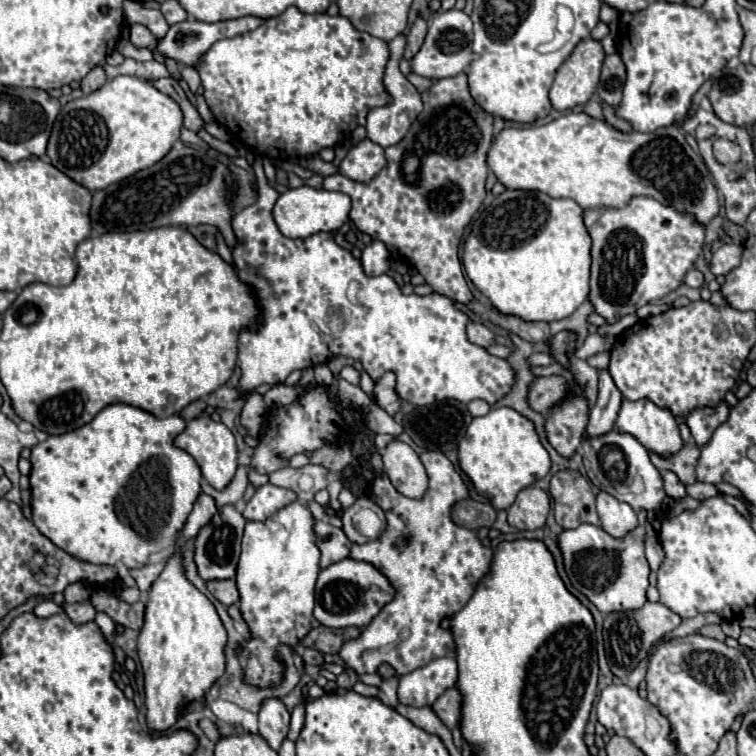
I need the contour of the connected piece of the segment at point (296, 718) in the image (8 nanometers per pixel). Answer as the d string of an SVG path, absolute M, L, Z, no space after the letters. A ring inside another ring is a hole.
M298 704L294 710L292 710L292 722L290 722L290 732L288 732L288 738L290 740L296 740L300 730L304 726L304 704Z

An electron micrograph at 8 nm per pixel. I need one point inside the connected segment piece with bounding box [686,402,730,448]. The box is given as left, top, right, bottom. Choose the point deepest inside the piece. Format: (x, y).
(702, 423)

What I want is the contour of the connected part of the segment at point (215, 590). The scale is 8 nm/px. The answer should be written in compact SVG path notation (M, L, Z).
M210 580L210 582L206 582L206 588L224 606L230 606L230 604L238 602L238 590L236 590L234 580Z

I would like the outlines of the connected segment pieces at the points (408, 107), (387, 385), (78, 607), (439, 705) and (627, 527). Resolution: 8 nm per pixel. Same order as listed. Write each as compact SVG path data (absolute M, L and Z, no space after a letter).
M400 34L396 36L394 40L388 42L388 48L390 48L390 62L386 66L386 74L384 74L384 86L386 90L392 94L392 104L384 106L384 108L372 108L368 112L368 122L366 122L366 130L368 130L368 138L376 144L380 144L382 148L388 148L388 146L394 146L398 144L406 132L410 130L410 124L418 118L418 114L422 112L422 98L418 94L418 90L406 80L406 76L398 70L398 60L402 58L404 54L404 48L406 48L406 36Z
M384 372L374 380L374 402L388 414L394 416L400 412L400 398L396 394L396 376L394 372Z
M86 600L82 604L64 604L62 606L66 616L74 622L74 624L86 624L86 622L92 622L94 616L96 616L96 610L92 608L92 604Z
M456 688L446 690L434 704L432 704L434 714L444 722L446 728L456 728L460 720L460 694Z
M600 492L596 496L596 506L598 506L598 516L600 516L602 528L610 536L618 536L618 540L622 540L622 536L626 536L626 532L632 532L638 526L636 512L628 504L618 502L614 496L610 496L606 492Z

